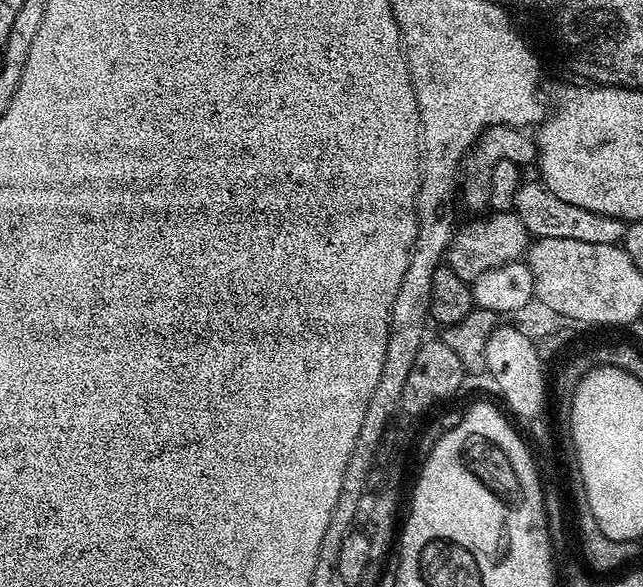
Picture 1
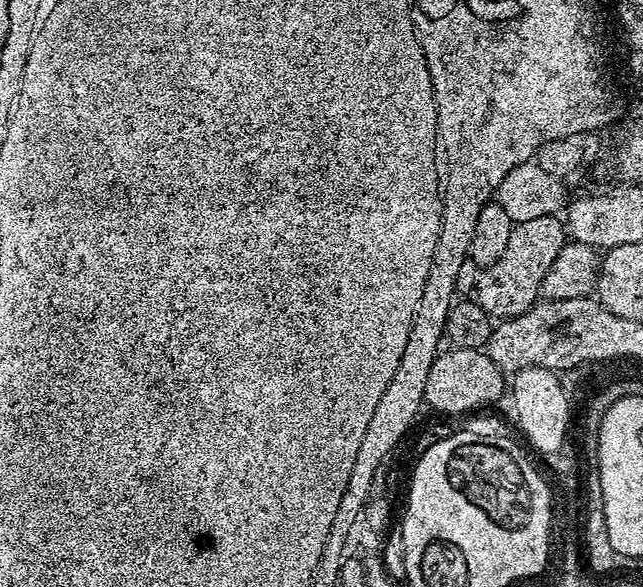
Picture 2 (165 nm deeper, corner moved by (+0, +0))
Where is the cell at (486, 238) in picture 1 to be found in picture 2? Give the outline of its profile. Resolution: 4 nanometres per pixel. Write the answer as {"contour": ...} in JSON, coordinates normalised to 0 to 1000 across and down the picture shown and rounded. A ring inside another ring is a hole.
{"contour":[[[844,368],[801,383],[793,412],[787,412],[787,426],[781,426],[781,440],[745,465],[737,511],[765,542],[790,545],[824,528],[835,516],[843,474],[849,474],[849,460],[855,460],[880,414],[879,383],[868,376],[865,368]]]}

